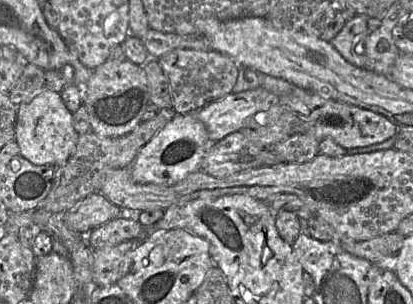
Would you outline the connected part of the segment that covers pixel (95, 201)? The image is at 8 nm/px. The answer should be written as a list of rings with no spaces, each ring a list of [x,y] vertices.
[[[100,193],[90,194],[64,212],[64,222],[78,233],[92,229],[120,216],[121,208]]]

